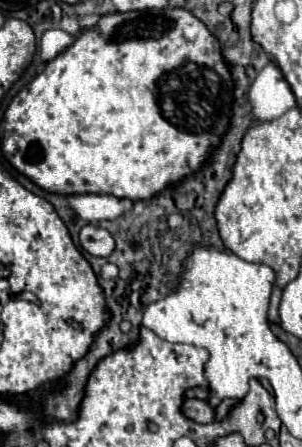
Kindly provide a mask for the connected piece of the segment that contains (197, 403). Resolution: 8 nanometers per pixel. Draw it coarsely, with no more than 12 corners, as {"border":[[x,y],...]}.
{"border":[[185,399],[185,417],[211,423],[215,413],[201,399]]}

